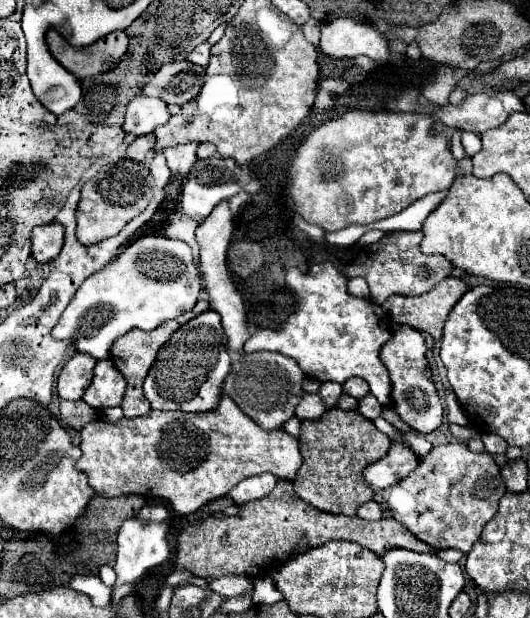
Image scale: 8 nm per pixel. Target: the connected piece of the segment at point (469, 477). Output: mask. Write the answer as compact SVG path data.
M445 443L433 447L429 455L421 457L417 469L409 477L383 489L383 501L389 505L389 511L399 523L403 523L417 539L425 541L435 551L453 547L463 553L469 553L473 543L479 541L483 525L497 513L499 499L505 495L505 491L507 489L501 477L501 469L491 453L473 453L465 443Z

